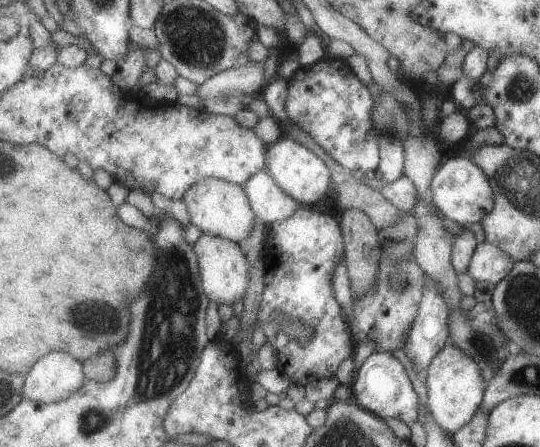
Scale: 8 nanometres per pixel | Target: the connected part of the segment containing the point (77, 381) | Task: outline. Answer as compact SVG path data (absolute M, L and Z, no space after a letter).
M52 351L42 357L28 377L24 399L36 402L58 402L69 399L87 381L85 363L70 353Z

